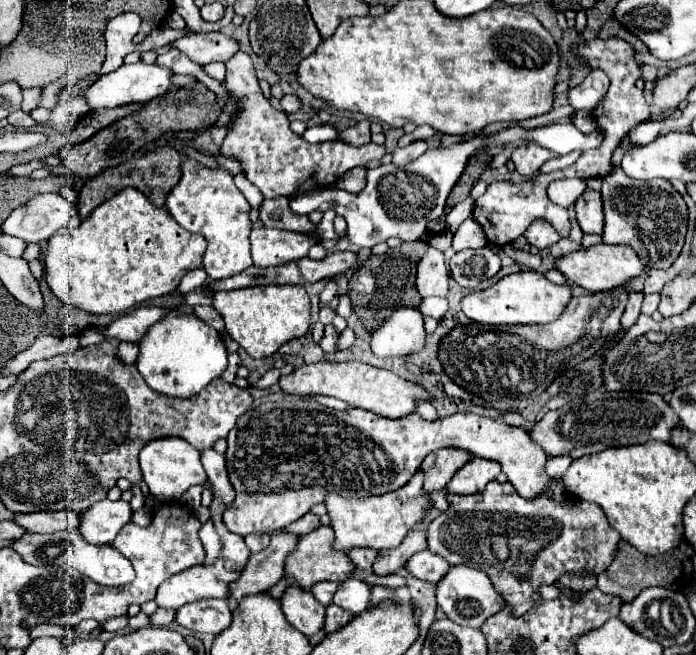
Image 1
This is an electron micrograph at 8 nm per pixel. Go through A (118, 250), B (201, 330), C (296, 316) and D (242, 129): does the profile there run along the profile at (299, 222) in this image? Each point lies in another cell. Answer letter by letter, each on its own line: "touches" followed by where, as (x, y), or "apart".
A: apart
B: apart
C: apart
D: touches (278, 197)

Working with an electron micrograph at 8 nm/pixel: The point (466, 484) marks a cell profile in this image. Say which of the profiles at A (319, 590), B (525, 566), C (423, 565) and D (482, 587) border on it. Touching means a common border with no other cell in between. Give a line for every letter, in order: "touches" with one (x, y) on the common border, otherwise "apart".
A: apart
B: touches (474, 492)
C: apart
D: apart

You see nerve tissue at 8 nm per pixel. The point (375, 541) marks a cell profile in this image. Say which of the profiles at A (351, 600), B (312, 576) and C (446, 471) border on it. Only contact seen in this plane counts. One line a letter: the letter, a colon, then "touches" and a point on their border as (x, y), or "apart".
A: apart
B: touches (332, 542)
C: touches (421, 484)

